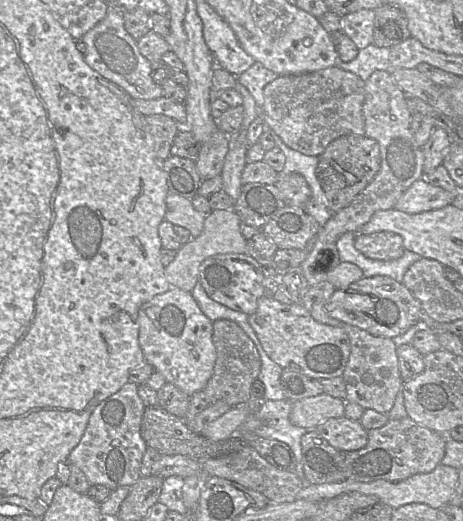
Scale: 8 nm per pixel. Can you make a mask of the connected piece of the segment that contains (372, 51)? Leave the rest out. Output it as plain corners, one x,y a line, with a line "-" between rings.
370,44
363,49
359,49
357,57
352,61
342,62
338,58
334,66
352,72
366,81
376,70
384,70
390,73
394,70
389,61
389,55
389,47
378,47

